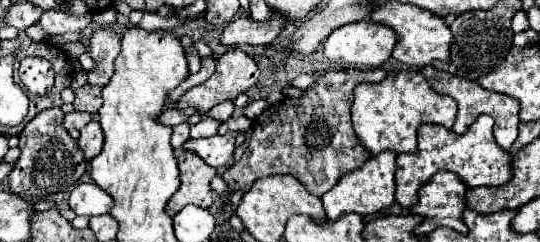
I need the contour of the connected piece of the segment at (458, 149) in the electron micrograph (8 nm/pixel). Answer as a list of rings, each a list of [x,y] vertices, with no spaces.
[[[488,114],[478,116],[476,122],[468,128],[468,132],[462,136],[438,124],[420,126],[418,128],[418,152],[400,154],[396,158],[396,202],[402,208],[410,210],[410,206],[416,204],[418,190],[422,188],[422,184],[430,182],[438,170],[450,170],[458,174],[462,182],[466,182],[468,188],[502,186],[510,182],[514,176],[512,156],[496,144],[492,136],[492,126],[494,126],[494,118]]]

